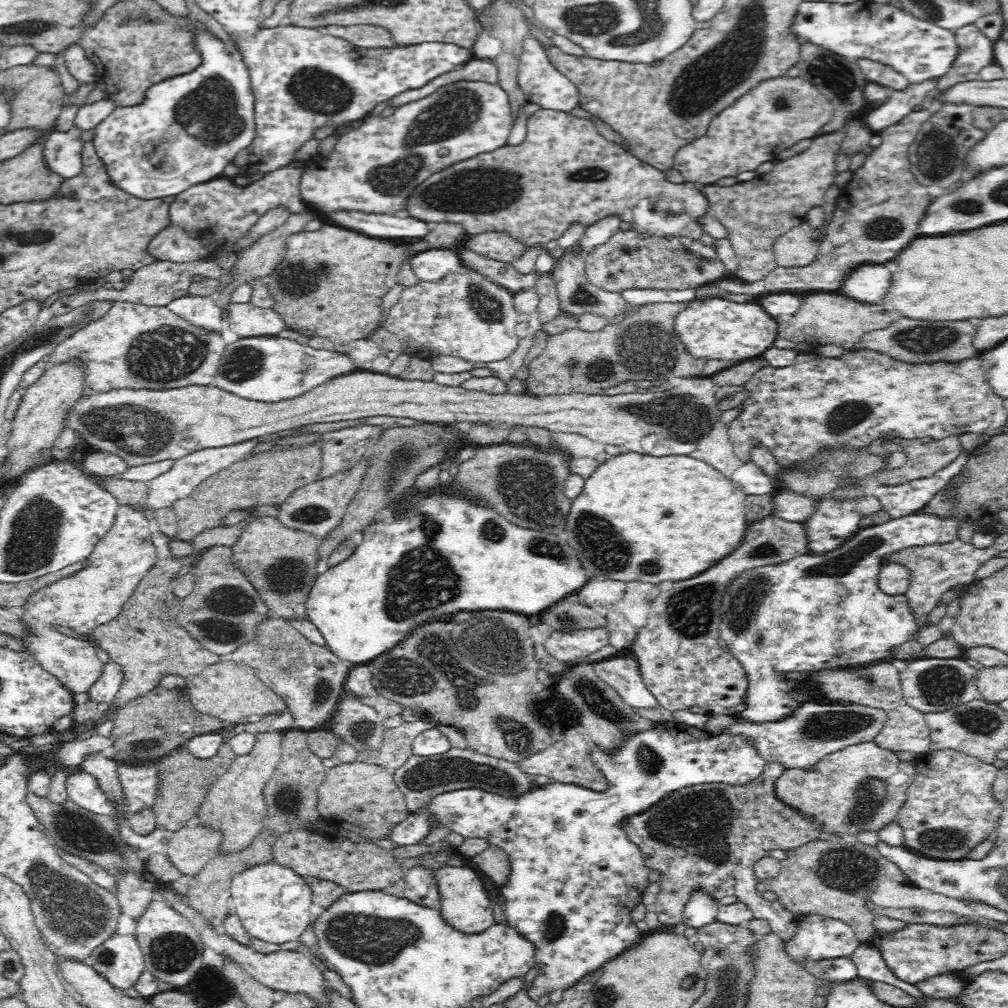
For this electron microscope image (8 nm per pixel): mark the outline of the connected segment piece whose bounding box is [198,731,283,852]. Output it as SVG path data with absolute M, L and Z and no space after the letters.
M258 732L250 753L236 756L230 768L217 778L216 784L212 784L203 798L198 817L201 823L222 831L221 851L244 848L260 829L267 812L262 788L281 759L282 740L283 732Z

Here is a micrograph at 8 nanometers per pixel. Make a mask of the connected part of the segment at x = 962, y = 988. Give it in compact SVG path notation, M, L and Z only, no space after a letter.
M950 969L928 976L926 981L916 982L914 987L928 996L954 1001L965 994L971 979L963 971Z

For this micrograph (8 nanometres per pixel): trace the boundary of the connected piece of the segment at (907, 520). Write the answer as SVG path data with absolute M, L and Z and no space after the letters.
M960 472L943 485L939 494L949 504L950 513L923 509L901 519L890 519L880 526L860 529L834 552L809 552L778 564L760 564L742 570L728 582L726 606L718 608L718 632L728 655L743 668L747 679L742 706L735 711L738 719L773 723L796 712L802 704L792 698L792 692L802 684L788 678L790 672L850 666L855 669L896 658L894 652L910 642L920 626L906 594L892 596L878 588L878 572L895 552L957 538L960 510L964 510L960 492L972 477L970 472Z

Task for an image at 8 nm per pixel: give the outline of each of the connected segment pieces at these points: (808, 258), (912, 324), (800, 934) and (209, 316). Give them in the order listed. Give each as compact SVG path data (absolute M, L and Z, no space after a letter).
M802 221L778 237L774 255L778 267L793 268L810 265L818 255L820 229Z
M900 318L898 322L890 324L884 330L868 332L862 338L862 348L886 352L898 360L964 360L976 356L974 338L976 326L970 320L958 322L930 322L930 320L908 320Z
M812 915L799 919L799 925L792 942L786 944L790 957L799 963L804 958L848 958L859 946L854 929L838 919Z
M184 294L169 302L167 307L200 328L213 329L218 332L221 329L220 307L218 307L215 295L190 296L190 294Z

